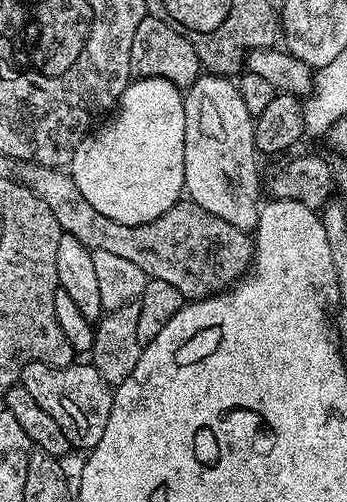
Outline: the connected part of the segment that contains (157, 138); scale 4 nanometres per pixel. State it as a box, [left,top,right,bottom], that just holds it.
[67,77,185,225]

